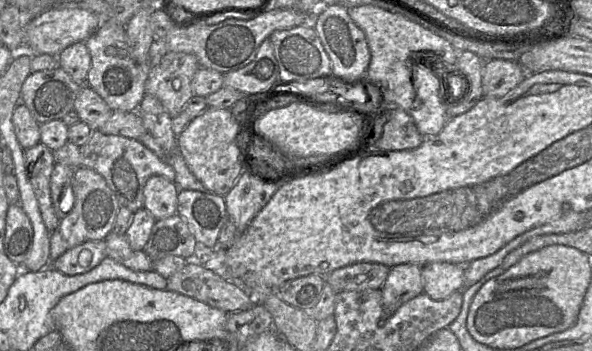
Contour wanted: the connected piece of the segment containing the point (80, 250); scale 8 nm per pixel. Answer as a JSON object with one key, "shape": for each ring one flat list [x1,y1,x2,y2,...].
{"shape":[[104,240,88,241,67,249,60,257,51,262,57,271,74,276,89,272,107,257]]}

